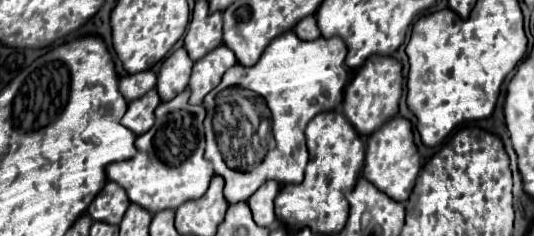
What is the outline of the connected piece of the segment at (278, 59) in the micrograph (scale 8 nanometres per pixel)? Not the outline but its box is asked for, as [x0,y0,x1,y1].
[206,32,348,204]

